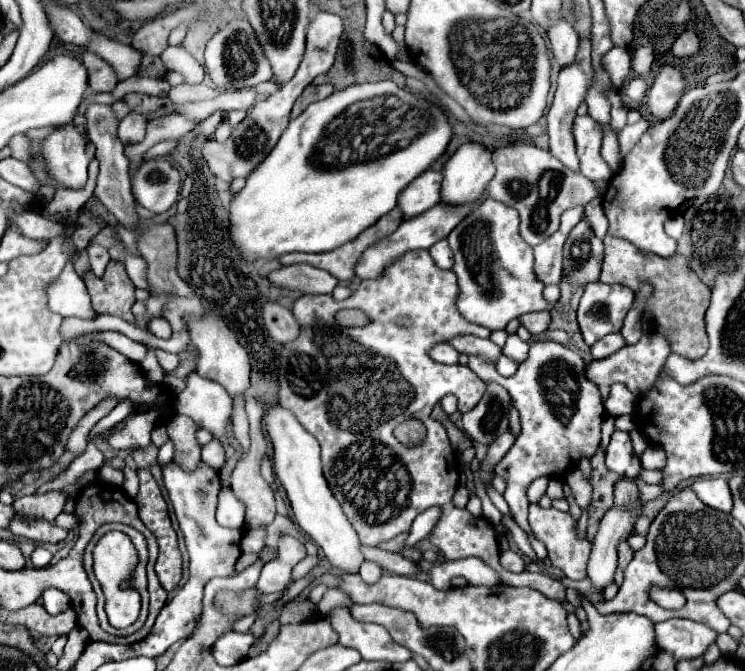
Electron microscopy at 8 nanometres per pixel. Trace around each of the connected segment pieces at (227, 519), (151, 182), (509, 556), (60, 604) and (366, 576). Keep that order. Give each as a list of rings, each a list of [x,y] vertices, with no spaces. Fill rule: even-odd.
[[[223,490],[219,494],[219,508],[217,508],[217,522],[225,528],[239,530],[245,524],[245,510],[243,504],[233,496],[233,490]]]
[[[167,160],[143,162],[133,176],[135,200],[155,214],[167,212],[177,202],[179,190],[179,172]]]
[[[507,550],[507,552],[501,554],[501,564],[503,564],[507,570],[511,570],[511,572],[523,572],[523,570],[525,570],[523,558],[521,558],[519,554],[511,552],[511,550]]]
[[[45,588],[41,592],[41,602],[43,602],[43,608],[51,614],[59,614],[63,610],[69,608],[69,598],[67,594],[59,592],[57,588]]]
[[[363,562],[363,564],[361,564],[359,576],[361,576],[367,584],[373,584],[381,574],[383,574],[383,568],[381,568],[377,562]]]

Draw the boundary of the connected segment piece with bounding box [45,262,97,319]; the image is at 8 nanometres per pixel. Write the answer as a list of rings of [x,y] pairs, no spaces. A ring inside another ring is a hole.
[[[69,262],[63,272],[47,286],[47,306],[51,312],[66,317],[95,319],[96,313],[91,306],[91,300],[81,276],[73,270],[73,262]]]

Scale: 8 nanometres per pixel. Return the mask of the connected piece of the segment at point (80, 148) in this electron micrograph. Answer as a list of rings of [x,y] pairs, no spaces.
[[[59,126],[43,142],[43,158],[49,178],[57,180],[65,188],[83,188],[87,180],[87,142],[71,126]]]

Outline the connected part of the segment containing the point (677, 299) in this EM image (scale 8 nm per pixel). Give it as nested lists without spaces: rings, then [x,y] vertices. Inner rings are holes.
[[[605,236],[605,260],[601,268],[601,282],[607,284],[625,284],[637,292],[637,282],[647,280],[653,284],[653,296],[647,300],[645,310],[649,310],[655,316],[655,326],[659,332],[667,334],[671,342],[671,350],[675,354],[681,354],[689,360],[697,360],[707,352],[709,340],[705,332],[705,310],[709,306],[711,290],[695,276],[695,272],[689,268],[687,260],[679,254],[671,258],[661,258],[651,252],[637,250],[631,242],[625,242],[623,238]]]

